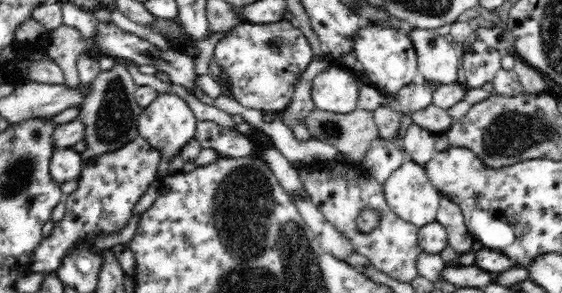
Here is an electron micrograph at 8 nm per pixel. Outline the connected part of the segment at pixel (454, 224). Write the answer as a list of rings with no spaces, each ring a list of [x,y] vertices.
[[[441,193],[437,219],[446,228],[448,246],[454,249],[457,257],[473,252],[472,244],[475,239],[470,235],[466,227],[461,209],[455,202],[443,197]]]

